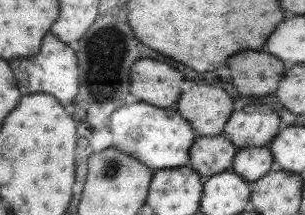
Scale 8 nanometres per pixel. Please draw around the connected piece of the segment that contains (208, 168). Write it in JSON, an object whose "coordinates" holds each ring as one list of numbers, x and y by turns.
{"coordinates":[[200,136,188,149,188,165,205,180,218,172,230,170,237,148,230,140,218,136]]}

